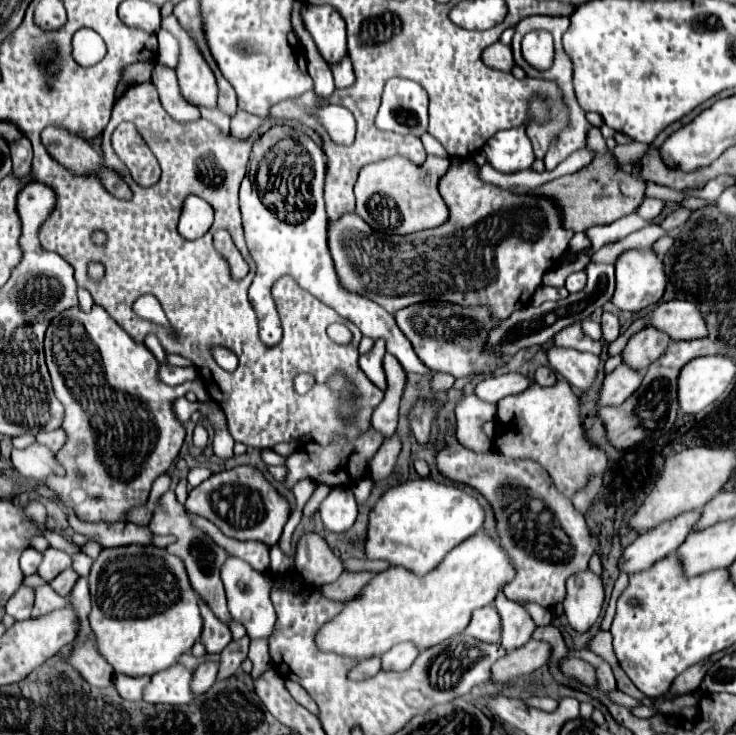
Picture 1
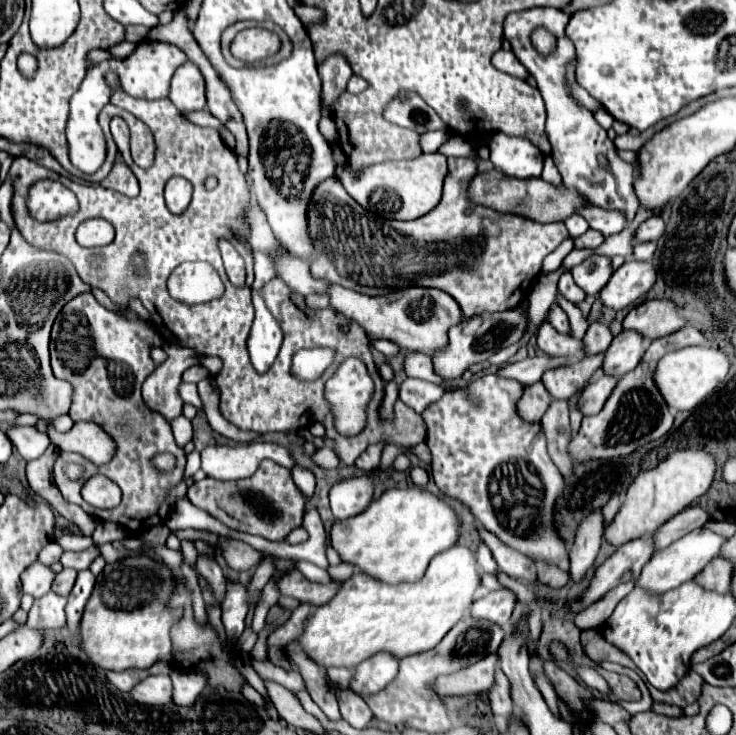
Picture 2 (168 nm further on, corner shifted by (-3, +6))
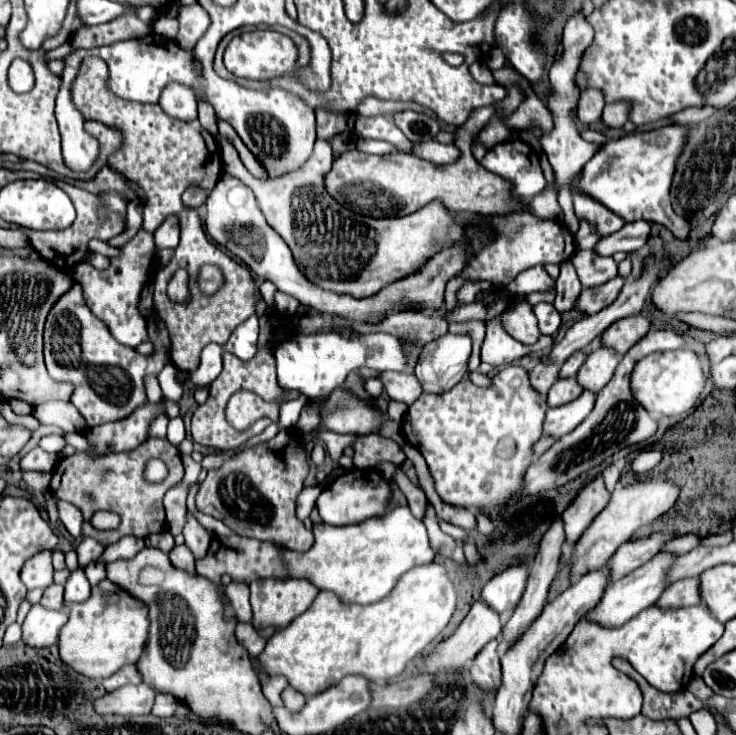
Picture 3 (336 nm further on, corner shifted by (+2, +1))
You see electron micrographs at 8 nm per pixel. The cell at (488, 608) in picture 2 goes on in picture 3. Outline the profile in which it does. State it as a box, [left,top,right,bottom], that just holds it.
[482,563,528,615]

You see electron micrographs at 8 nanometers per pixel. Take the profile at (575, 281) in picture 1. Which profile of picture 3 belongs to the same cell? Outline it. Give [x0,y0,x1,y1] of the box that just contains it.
[572,251,618,287]

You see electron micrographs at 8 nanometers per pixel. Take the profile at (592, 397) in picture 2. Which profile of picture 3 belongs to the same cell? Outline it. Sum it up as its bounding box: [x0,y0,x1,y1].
[542,391,596,439]

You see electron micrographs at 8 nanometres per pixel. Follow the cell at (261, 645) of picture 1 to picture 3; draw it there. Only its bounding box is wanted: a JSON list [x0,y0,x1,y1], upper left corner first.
[282,687,306,711]

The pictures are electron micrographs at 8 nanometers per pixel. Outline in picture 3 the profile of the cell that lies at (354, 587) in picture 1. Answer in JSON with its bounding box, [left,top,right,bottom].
[250,579,318,631]

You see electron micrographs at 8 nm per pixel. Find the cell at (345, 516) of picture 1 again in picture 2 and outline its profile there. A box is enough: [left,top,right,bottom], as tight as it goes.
[329,476,373,520]

